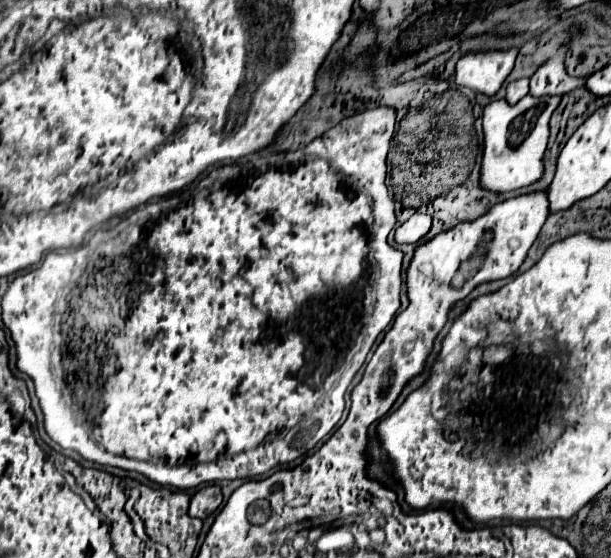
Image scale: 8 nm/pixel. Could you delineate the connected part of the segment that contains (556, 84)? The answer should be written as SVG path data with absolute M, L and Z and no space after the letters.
M569 44L561 46L555 56L551 56L545 64L541 64L535 74L531 76L531 96L563 96L571 92L575 86L581 86L583 82L579 78L571 78L565 72L565 56L567 56Z

